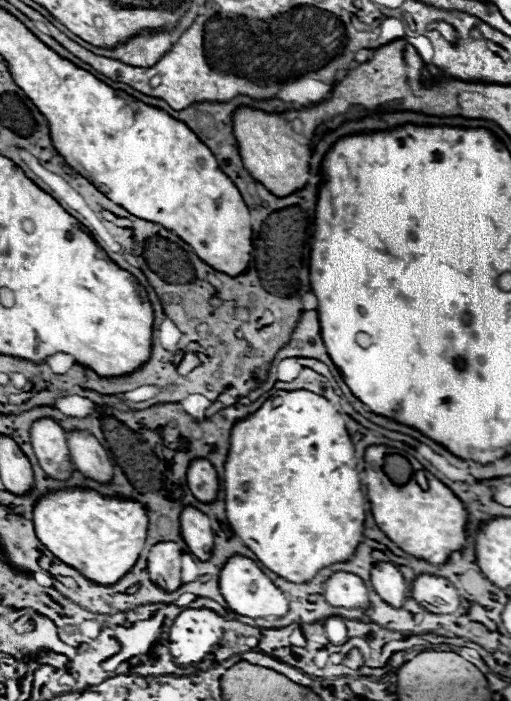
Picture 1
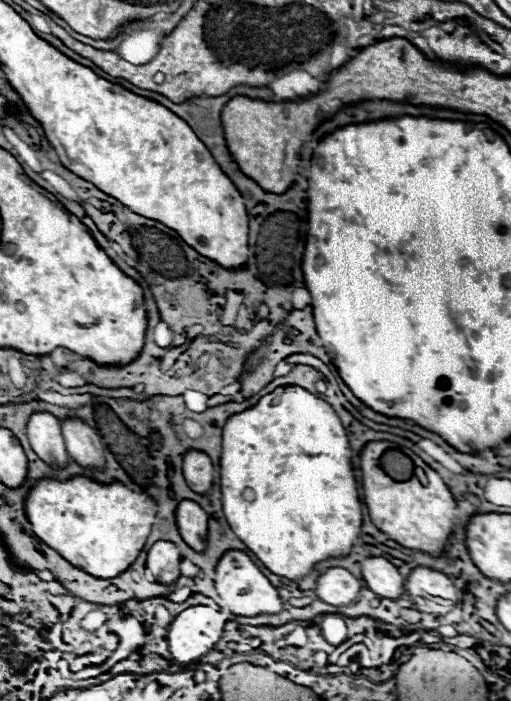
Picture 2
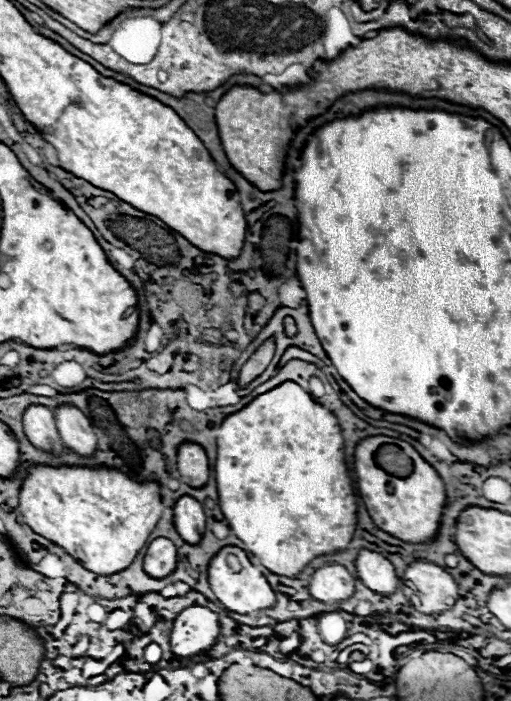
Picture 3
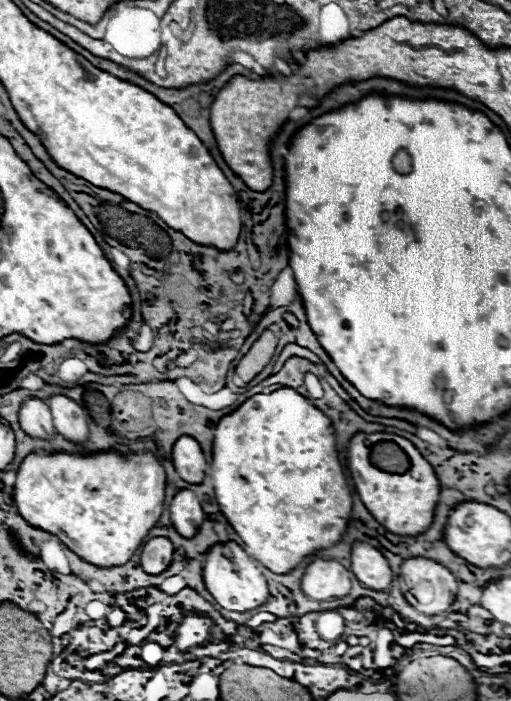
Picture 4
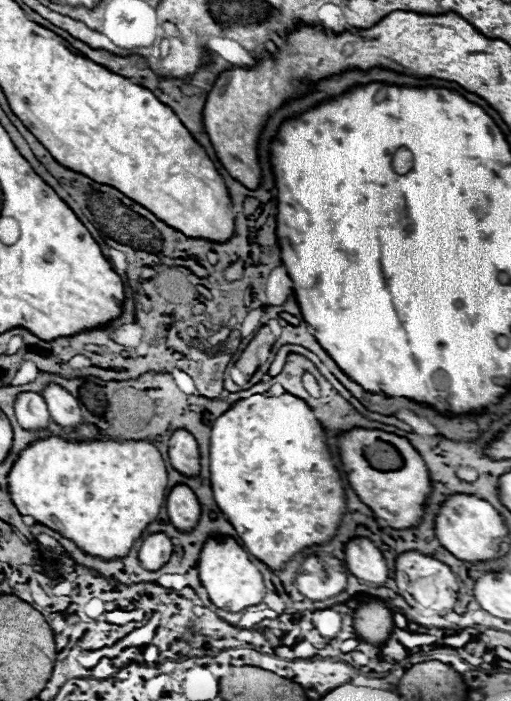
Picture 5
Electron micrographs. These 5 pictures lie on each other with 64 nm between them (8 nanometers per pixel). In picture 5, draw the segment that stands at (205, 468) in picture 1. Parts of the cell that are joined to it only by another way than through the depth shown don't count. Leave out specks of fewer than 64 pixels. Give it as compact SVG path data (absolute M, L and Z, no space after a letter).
M186 430L174 432L174 436L170 438L168 456L170 456L170 464L182 476L188 476L188 478L200 476L200 450L192 434L188 434Z

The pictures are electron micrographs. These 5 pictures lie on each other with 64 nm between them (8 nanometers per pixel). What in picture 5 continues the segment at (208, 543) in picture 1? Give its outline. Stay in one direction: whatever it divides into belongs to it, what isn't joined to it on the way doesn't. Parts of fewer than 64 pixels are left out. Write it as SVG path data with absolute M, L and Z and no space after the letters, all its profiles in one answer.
M180 484L174 486L172 492L168 494L166 508L168 508L170 522L184 532L192 532L202 514L202 506L196 494L188 486L180 486Z

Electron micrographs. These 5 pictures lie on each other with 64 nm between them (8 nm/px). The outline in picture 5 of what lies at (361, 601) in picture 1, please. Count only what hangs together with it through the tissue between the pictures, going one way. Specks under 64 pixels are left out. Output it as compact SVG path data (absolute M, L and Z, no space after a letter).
M308 556L296 578L298 590L310 600L326 600L346 590L348 572L332 556Z

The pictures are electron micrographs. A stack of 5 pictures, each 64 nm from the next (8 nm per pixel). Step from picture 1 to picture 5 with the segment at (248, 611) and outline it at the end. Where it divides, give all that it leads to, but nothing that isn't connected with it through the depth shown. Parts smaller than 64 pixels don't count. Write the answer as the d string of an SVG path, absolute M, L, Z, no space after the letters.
M230 536L208 538L208 542L204 544L204 550L200 552L198 574L200 574L202 586L208 592L208 598L218 608L224 608L224 610L230 610L230 612L240 612L248 606L256 606L256 604L262 602L262 598L266 594L262 574L252 564L250 554Z

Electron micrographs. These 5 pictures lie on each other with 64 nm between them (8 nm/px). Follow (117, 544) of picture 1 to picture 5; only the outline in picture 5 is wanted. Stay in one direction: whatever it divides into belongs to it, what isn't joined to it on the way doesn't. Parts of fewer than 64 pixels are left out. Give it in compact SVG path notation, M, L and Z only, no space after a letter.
M60 438L38 440L28 446L12 466L8 492L22 516L32 516L38 524L60 532L84 554L118 560L124 558L142 532L156 520L166 494L166 466L158 448L150 442L132 440L94 440L66 442Z

